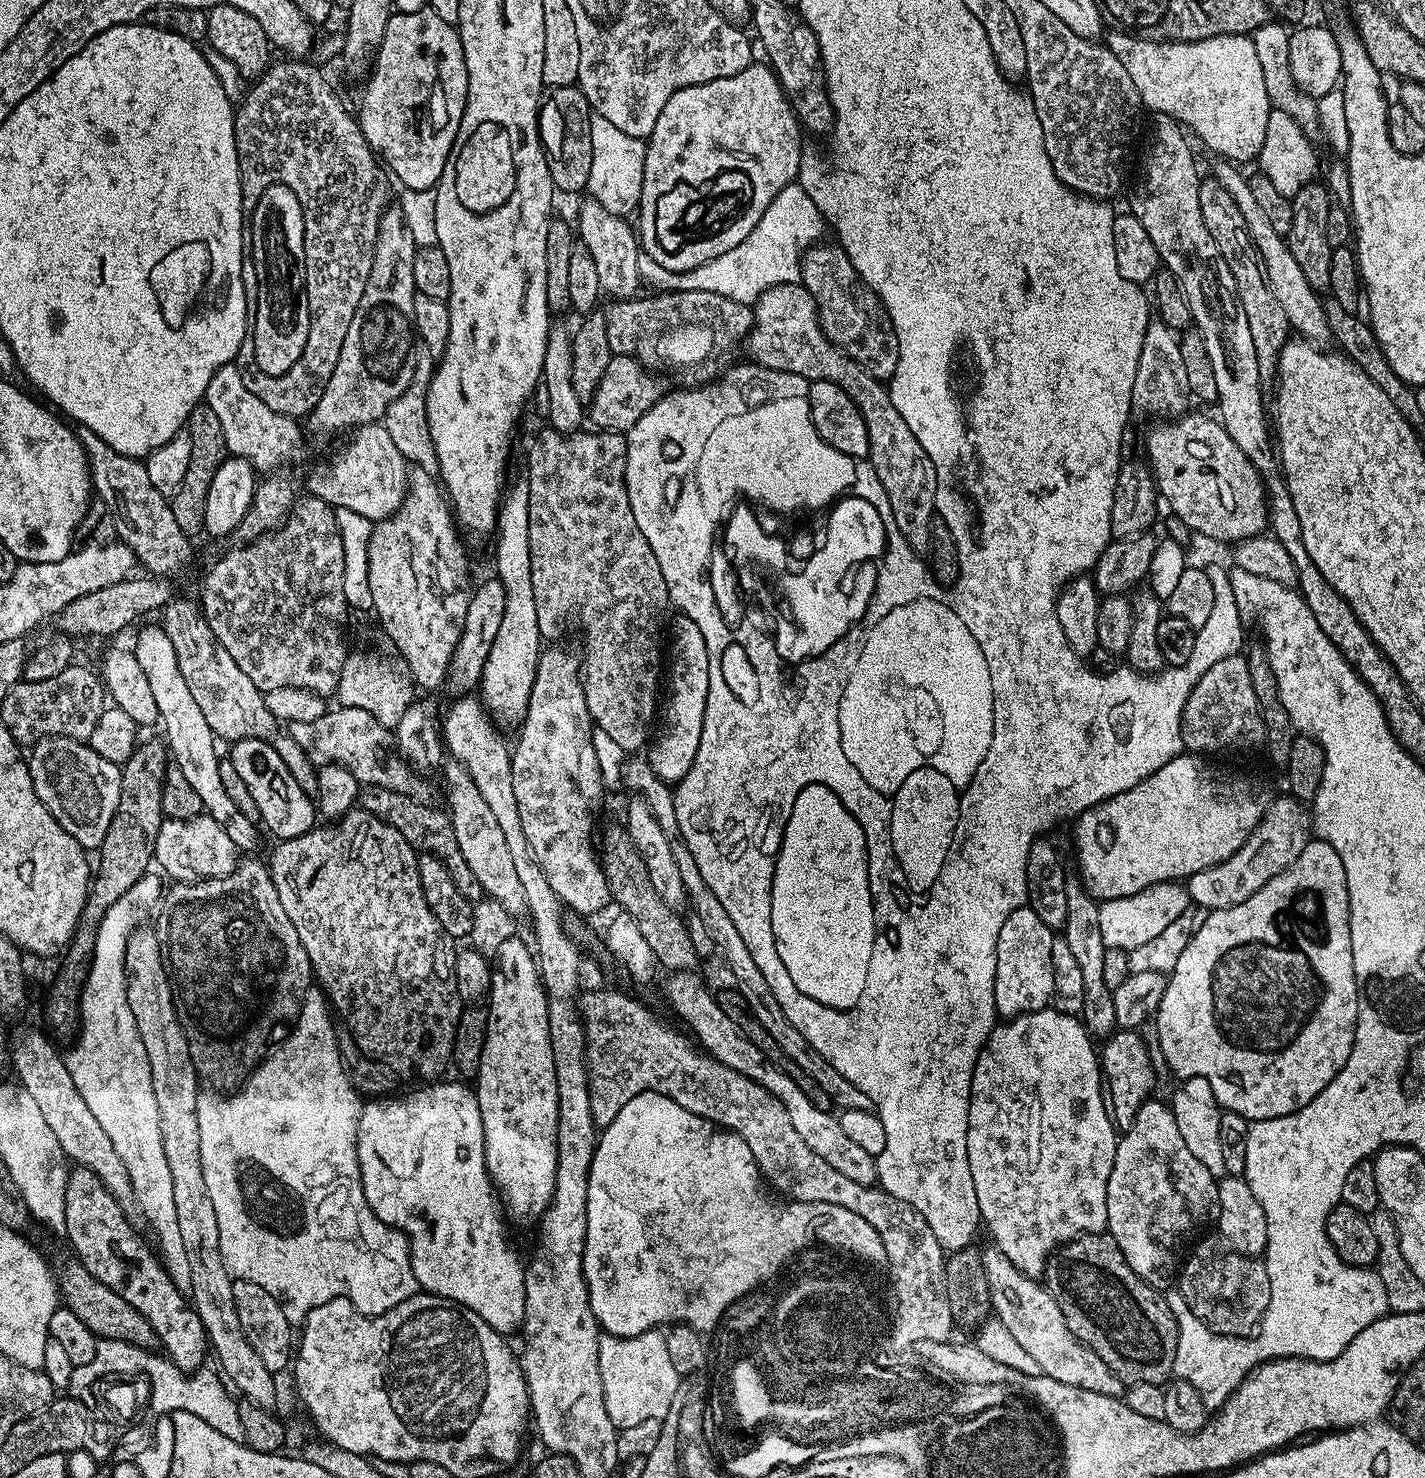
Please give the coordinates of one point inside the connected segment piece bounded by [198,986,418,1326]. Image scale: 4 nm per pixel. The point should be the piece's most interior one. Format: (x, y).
(280, 1156)

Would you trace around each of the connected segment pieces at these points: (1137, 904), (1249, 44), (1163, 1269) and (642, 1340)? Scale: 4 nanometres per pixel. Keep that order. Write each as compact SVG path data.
M1177 881L1155 884L1126 898L1105 900L1100 904L1098 918L1104 947L1127 952L1137 949L1162 934L1175 918L1185 915L1191 904L1187 887Z
M1132 34L1127 37L1125 44L1111 45L1113 54L1118 58L1118 62L1122 62L1122 66L1126 66L1126 74L1130 74L1130 82L1134 82L1134 90L1138 90L1140 95L1140 104L1148 107L1152 114L1163 114L1171 116L1173 120L1179 122L1185 129L1192 128L1191 135L1201 140L1206 147L1212 152L1217 152L1217 157L1223 158L1231 162L1241 162L1240 160L1255 161L1259 157L1262 150L1262 142L1266 142L1266 122L1270 118L1270 114L1274 110L1270 98L1267 96L1266 83L1262 74L1261 63L1258 62L1255 43L1251 35L1233 34L1231 36L1208 36L1204 40L1142 40L1139 36Z
M1150 1098L1142 1105L1138 1110L1138 1114L1134 1114L1134 1122L1128 1128L1123 1129L1122 1135L1117 1139L1114 1166L1110 1170L1110 1182L1106 1186L1106 1218L1108 1219L1106 1231L1109 1236L1114 1238L1114 1242L1118 1242L1118 1250L1122 1250L1122 1254L1126 1258L1130 1270L1134 1270L1134 1274L1138 1274L1138 1278L1142 1278L1152 1288L1164 1290L1171 1285L1168 1284L1171 1280L1173 1283L1174 1277L1177 1275L1178 1261L1181 1259L1180 1247L1183 1246L1184 1239L1195 1228L1200 1228L1203 1224L1210 1223L1211 1220L1212 1223L1219 1221L1218 1190L1220 1189L1220 1185L1217 1177L1212 1176L1210 1170L1206 1170L1206 1166L1202 1166L1202 1162L1198 1162L1198 1158L1194 1158L1194 1154L1190 1154L1190 1149L1186 1146L1186 1141L1184 1141L1182 1134L1178 1131L1178 1122L1174 1122L1174 1114L1171 1107L1165 1101L1163 1104L1162 1101L1156 1099Z
M657 1329L644 1331L628 1339L604 1332L598 1342L603 1401L606 1402L606 1412L611 1424L622 1430L644 1422L647 1418L663 1421L671 1415L682 1385L682 1377L674 1369L667 1337Z

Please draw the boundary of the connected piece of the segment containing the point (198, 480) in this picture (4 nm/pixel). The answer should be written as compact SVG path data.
M201 402L190 414L186 430L190 434L190 466L186 469L186 478L182 478L182 486L178 486L170 503L178 526L182 526L182 530L190 538L196 538L196 535L204 532L206 494L210 494L210 482L214 482L214 474L218 474L218 466L222 466L229 451L222 434L222 425L206 402Z

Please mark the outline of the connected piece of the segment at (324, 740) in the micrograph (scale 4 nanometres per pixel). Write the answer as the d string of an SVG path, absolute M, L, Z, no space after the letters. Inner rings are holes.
M346 706L334 708L327 709L315 722L287 725L286 732L292 736L294 742L298 742L309 756L310 762L316 766L339 764L341 768L354 774L354 778L359 780L361 785L382 786L386 790L398 790L402 794L414 797L415 800L424 800L426 794L424 784L418 778L420 776L395 751L392 753L388 749L390 730L367 710Z

